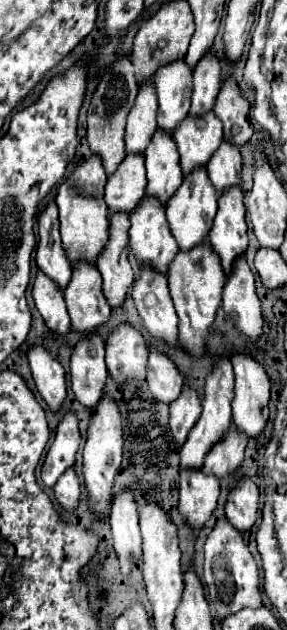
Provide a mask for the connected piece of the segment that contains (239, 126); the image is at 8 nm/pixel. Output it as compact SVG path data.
M233 78L223 82L213 112L223 122L225 142L241 148L251 140L253 126L249 122L249 102L241 96L239 86Z

